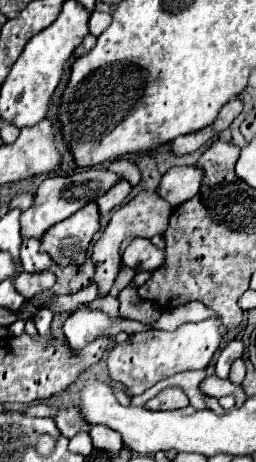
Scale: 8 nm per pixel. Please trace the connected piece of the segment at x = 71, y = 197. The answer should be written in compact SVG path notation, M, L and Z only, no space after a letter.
M83 169L81 173L75 173L75 175L67 175L67 177L55 175L55 177L45 179L35 195L33 207L21 215L21 237L39 239L49 227L67 219L69 215L73 215L87 203L97 201L101 195L105 195L105 191L109 191L109 187L113 187L113 183L119 183L121 179L123 179L121 175L109 169Z

